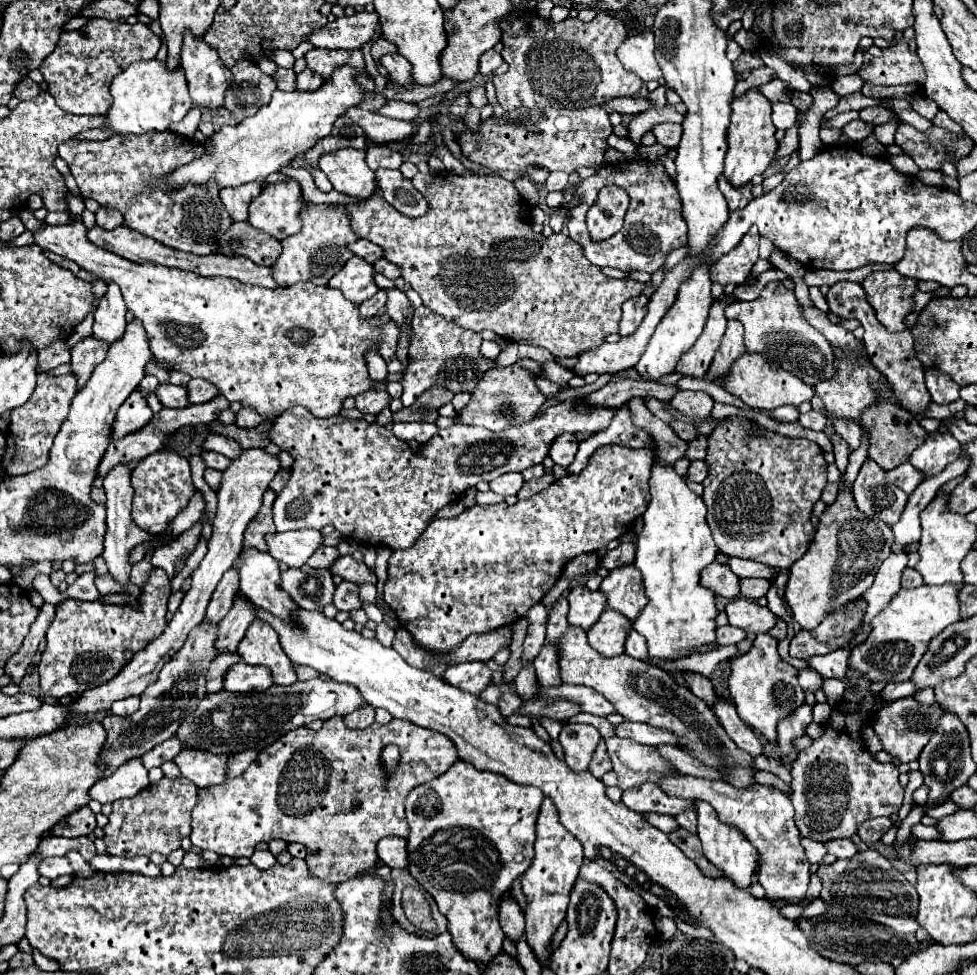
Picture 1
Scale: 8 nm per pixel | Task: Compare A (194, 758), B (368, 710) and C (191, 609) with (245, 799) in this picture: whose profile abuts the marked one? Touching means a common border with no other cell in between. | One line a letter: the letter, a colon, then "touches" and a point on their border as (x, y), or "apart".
A: touches (213, 784)
B: touches (355, 728)
C: apart

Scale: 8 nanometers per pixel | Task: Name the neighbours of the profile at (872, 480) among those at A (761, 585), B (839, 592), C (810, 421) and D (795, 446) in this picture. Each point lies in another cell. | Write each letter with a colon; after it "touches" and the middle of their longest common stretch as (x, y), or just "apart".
A: apart
B: touches (856, 503)
C: apart
D: apart

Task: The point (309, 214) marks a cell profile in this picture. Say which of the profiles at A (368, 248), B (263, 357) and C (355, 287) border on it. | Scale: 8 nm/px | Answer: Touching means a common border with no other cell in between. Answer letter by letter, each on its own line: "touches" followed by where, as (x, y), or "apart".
A: touches (348, 247)
B: touches (302, 281)
C: touches (339, 270)

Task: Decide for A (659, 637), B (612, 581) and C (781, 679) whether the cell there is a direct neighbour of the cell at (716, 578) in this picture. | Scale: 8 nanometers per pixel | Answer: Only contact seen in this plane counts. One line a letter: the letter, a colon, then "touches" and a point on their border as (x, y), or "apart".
A: touches (699, 579)
B: apart
C: apart

